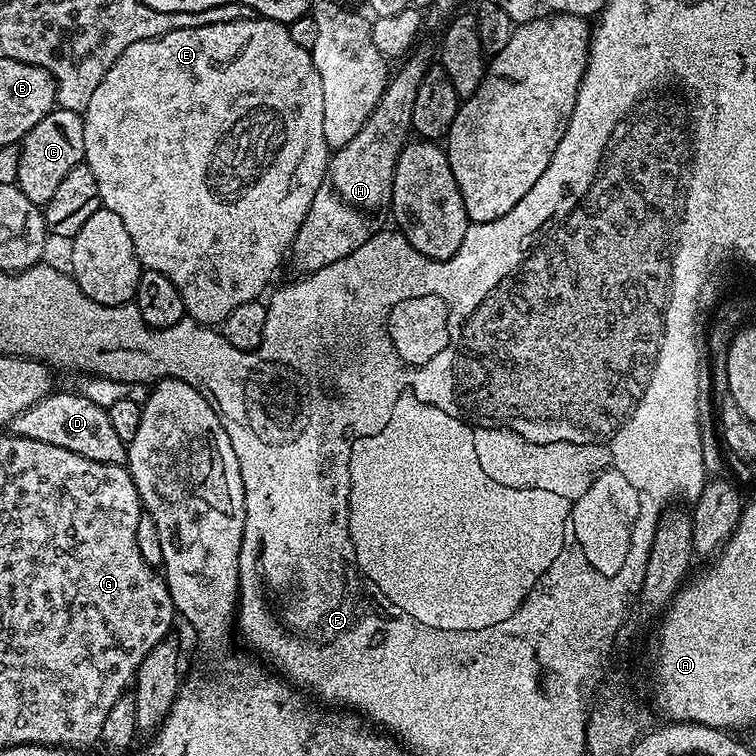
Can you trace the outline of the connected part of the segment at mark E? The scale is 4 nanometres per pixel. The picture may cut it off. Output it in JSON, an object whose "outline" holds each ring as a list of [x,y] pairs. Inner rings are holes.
{"outline":[[[263,18],[235,20],[234,22],[207,24],[197,28],[183,28],[182,30],[174,30],[170,34],[162,34],[158,38],[146,38],[142,42],[134,42],[134,46],[126,46],[126,50],[122,50],[122,54],[118,54],[114,66],[110,66],[110,70],[106,70],[102,82],[98,82],[98,90],[94,90],[94,95],[90,97],[90,102],[82,115],[84,118],[84,137],[86,138],[84,163],[90,166],[90,170],[94,170],[94,179],[98,181],[98,194],[100,195],[101,205],[114,210],[114,214],[118,214],[118,218],[122,218],[122,222],[126,225],[126,230],[130,233],[130,242],[134,242],[134,252],[141,265],[147,270],[158,270],[160,274],[166,274],[178,286],[178,290],[182,294],[185,313],[198,324],[216,326],[228,317],[230,310],[242,306],[242,302],[250,302],[257,299],[261,295],[259,292],[271,282],[272,275],[276,272],[276,267],[283,260],[285,263],[294,238],[310,210],[310,202],[314,202],[314,194],[318,190],[318,186],[322,186],[324,175],[328,169],[328,157],[330,155],[326,134],[322,130],[322,78],[318,78],[318,70],[312,61],[311,51],[298,46],[298,42],[294,42],[294,38],[290,38],[288,25]]]}

